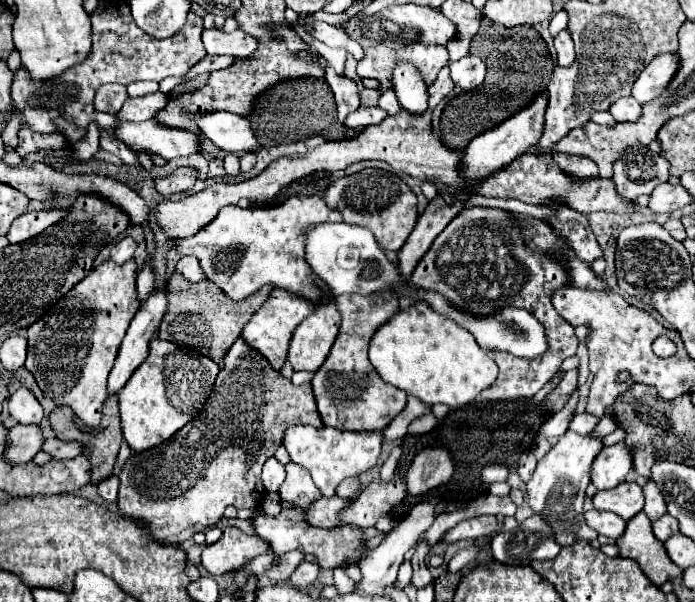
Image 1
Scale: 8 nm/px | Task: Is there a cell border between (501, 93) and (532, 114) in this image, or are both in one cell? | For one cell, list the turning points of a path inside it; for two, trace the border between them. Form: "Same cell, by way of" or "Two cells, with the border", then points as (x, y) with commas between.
Two cells, with the border (473, 140), (477, 138), (477, 135), (485, 134), (485, 131), (498, 127), (513, 115), (516, 115), (521, 109), (529, 105), (539, 93), (547, 90)

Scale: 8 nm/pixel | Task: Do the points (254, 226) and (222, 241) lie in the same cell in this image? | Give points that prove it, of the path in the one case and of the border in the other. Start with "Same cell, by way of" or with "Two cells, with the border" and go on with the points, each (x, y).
Same cell, by way of (238, 234)

